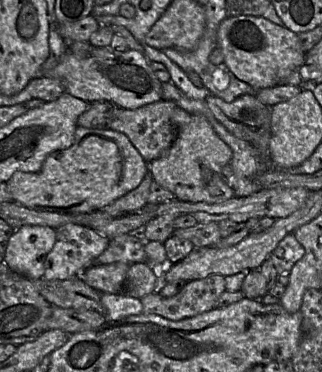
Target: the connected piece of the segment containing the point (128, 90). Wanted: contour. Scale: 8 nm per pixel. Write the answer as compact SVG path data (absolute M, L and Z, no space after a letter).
M94 47L86 57L67 51L59 63L44 74L62 82L65 92L88 103L110 101L125 109L135 109L162 99L162 82L153 72L145 54L137 50L117 52L109 47Z

